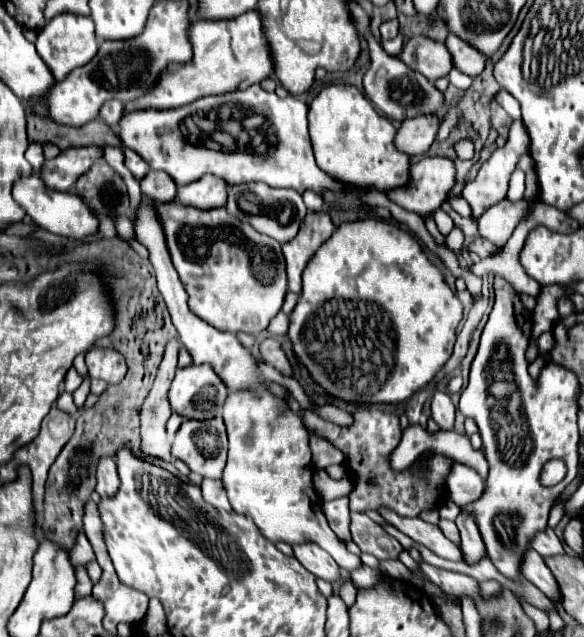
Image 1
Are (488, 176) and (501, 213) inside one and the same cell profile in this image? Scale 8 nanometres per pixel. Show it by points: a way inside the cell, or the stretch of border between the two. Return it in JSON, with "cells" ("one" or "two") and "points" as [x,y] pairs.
{"cells":"two","points":[[476,220],[487,209],[489,209],[494,204],[506,198]]}

